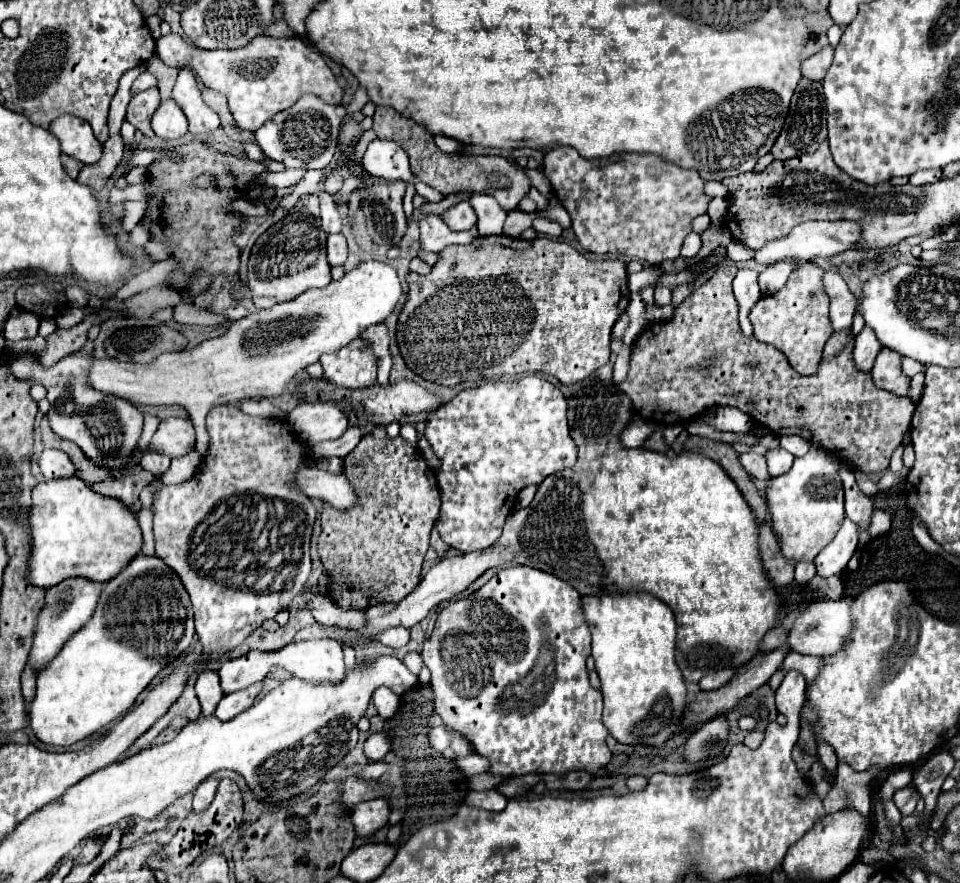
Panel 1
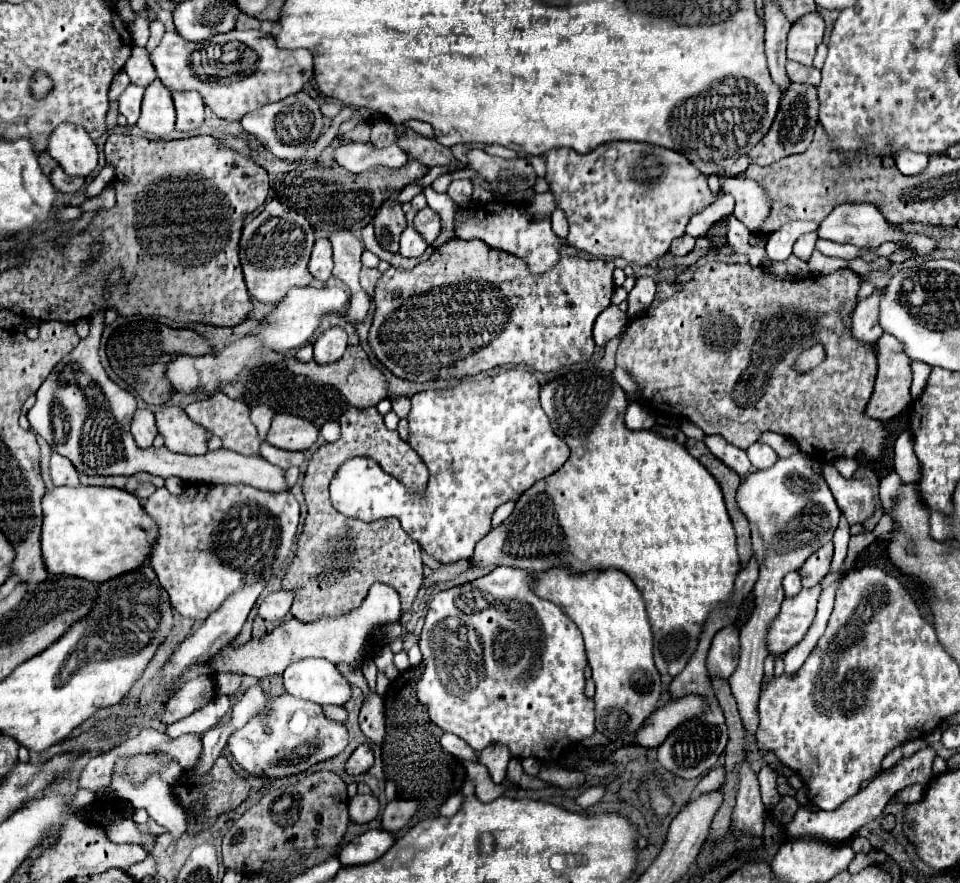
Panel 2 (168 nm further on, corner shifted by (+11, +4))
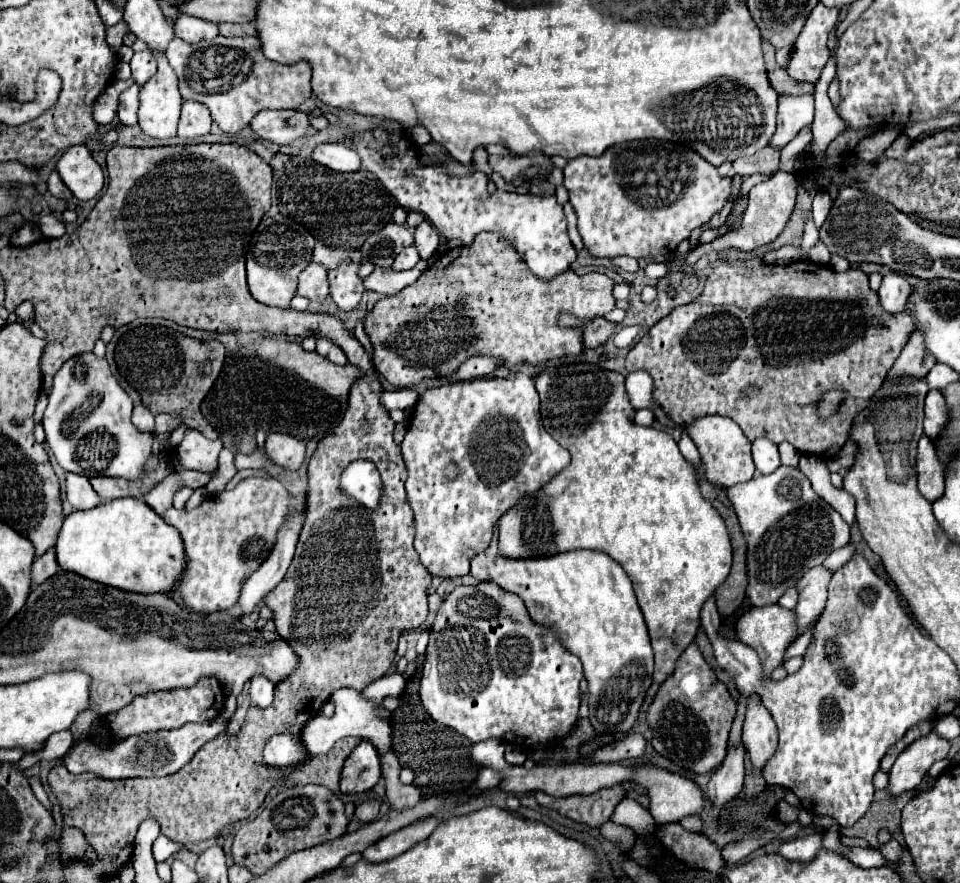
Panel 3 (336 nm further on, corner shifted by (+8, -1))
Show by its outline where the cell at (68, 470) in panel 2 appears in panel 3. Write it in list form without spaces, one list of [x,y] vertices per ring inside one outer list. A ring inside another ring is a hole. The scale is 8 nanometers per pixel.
[[[67,473],[67,501],[73,505],[73,509],[93,509],[103,503],[103,499],[93,491],[87,477],[77,473]]]

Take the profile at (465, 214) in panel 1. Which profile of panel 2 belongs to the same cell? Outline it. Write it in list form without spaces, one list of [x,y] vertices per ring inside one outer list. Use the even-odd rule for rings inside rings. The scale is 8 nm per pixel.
[[[430,206],[422,208],[422,210],[416,214],[416,218],[414,218],[414,228],[424,236],[424,240],[426,240],[428,244],[432,244],[432,242],[438,238],[440,230],[442,230],[440,214],[438,214],[436,210],[432,210]]]

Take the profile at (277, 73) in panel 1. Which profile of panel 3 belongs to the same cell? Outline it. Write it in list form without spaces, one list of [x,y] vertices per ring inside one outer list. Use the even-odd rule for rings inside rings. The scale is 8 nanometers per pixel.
[[[215,37],[211,41],[199,43],[199,45],[189,45],[181,39],[173,39],[169,49],[167,49],[167,59],[169,65],[173,67],[177,79],[179,79],[179,89],[183,99],[199,101],[209,107],[213,121],[219,125],[221,131],[225,133],[239,133],[243,127],[251,123],[251,119],[261,111],[261,109],[295,109],[299,103],[311,97],[311,69],[305,61],[297,65],[281,65],[269,61],[263,51],[261,43],[257,37]],[[189,83],[199,83],[199,87],[191,87]]]

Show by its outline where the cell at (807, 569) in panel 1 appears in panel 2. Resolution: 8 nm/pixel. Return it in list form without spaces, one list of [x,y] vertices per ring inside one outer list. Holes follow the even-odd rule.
[[[788,572],[788,576],[784,576],[784,592],[786,596],[796,596],[802,590],[802,582],[800,582],[800,574],[798,572]]]

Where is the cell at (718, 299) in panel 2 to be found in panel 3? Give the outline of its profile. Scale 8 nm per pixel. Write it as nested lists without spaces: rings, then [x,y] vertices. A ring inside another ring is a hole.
[[[807,259],[795,261],[795,263],[785,265],[785,267],[779,267],[779,265],[771,265],[771,267],[767,267],[767,265],[739,267],[739,265],[719,263],[713,269],[713,273],[707,277],[705,291],[701,293],[701,297],[697,301],[689,303],[689,305],[677,307],[671,315],[667,315],[657,325],[653,325],[651,331],[629,351],[625,365],[627,365],[627,371],[641,371],[643,369],[643,371],[647,371],[651,375],[651,379],[653,379],[653,403],[657,407],[661,407],[663,413],[675,425],[689,425],[697,417],[705,417],[705,415],[725,415],[725,417],[731,417],[743,429],[743,433],[751,441],[755,441],[759,437],[767,437],[767,439],[771,439],[777,445],[787,441],[801,453],[813,453],[813,455],[819,455],[821,459],[831,459],[845,445],[853,417],[863,407],[867,407],[869,395],[875,393],[875,389],[881,387],[885,375],[889,373],[891,365],[899,357],[901,349],[905,347],[905,343],[909,341],[909,335],[913,331],[915,331],[915,317],[911,317],[911,313],[907,309],[901,309],[899,313],[883,311],[881,305],[879,305],[877,293],[871,291],[869,279],[867,279],[867,275],[861,269],[849,269],[845,273],[837,273],[837,271],[829,269],[827,265],[817,265],[817,263],[807,261]],[[831,387],[841,387],[845,391],[847,399],[843,401],[841,409],[831,419],[821,419],[817,415],[817,407],[813,403],[815,403],[815,399],[819,395],[825,393],[825,389],[831,389]]]

